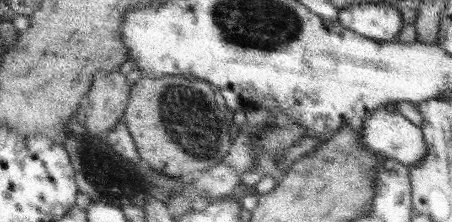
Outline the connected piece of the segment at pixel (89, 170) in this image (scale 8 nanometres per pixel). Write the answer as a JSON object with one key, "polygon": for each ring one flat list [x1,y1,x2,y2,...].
{"polygon":[[78,115,73,116,66,125,68,132,64,141,64,147,70,154,70,160,74,162,74,169,77,172,79,191,89,195,93,202,103,202,116,206,137,205,142,206,153,197,164,204,174,193,182,193,186,187,187,176,168,176,159,170,150,169,144,163,134,164,120,156,111,148,105,137,94,136,86,125,79,119]]}

